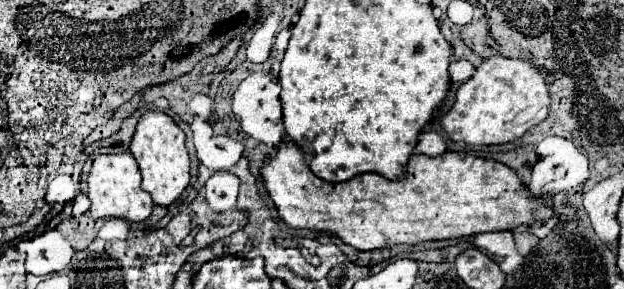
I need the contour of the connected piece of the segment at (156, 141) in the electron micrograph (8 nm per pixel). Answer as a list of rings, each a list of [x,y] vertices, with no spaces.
[[[146,112],[136,126],[130,152],[140,166],[142,188],[150,192],[154,204],[170,206],[180,198],[184,188],[190,184],[190,156],[186,150],[186,134],[168,114]]]

